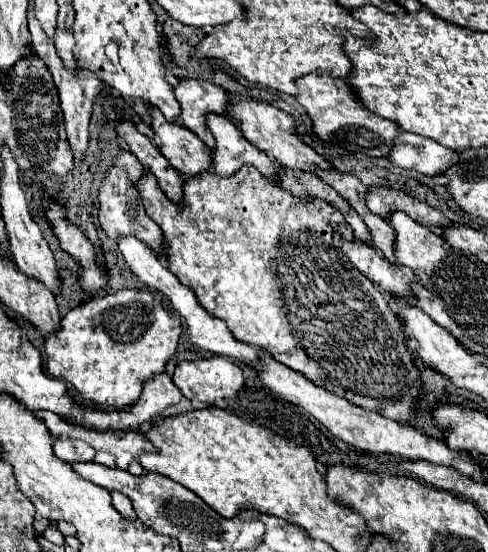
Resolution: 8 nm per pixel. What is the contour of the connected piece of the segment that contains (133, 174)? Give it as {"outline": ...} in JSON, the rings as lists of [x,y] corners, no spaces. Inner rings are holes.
{"outline":[[[120,150],[118,156],[114,158],[114,166],[108,170],[106,178],[104,178],[104,184],[100,186],[100,194],[98,194],[98,200],[100,200],[100,226],[102,230],[106,232],[106,236],[118,240],[120,236],[136,236],[138,240],[142,240],[158,258],[164,258],[164,248],[166,248],[166,242],[164,242],[164,236],[162,236],[162,230],[160,226],[150,220],[144,212],[144,204],[140,200],[140,194],[136,190],[136,182],[144,176],[144,168],[142,164],[130,156],[128,150]]]}

